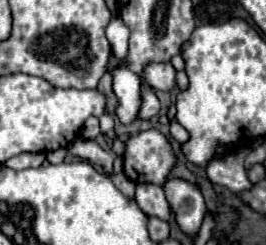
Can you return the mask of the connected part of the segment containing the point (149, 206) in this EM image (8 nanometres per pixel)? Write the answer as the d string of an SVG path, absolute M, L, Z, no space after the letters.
M141 183L141 185L137 185L135 201L147 215L159 217L163 221L171 219L171 209L169 209L163 187L153 185L153 183Z

